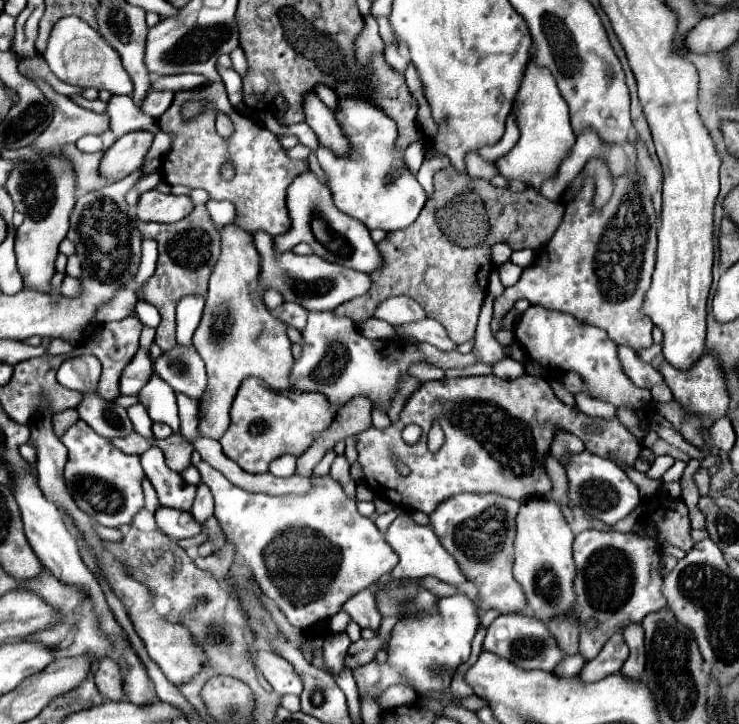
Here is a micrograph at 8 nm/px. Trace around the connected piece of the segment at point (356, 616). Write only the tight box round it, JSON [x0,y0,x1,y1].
[344,589,380,629]

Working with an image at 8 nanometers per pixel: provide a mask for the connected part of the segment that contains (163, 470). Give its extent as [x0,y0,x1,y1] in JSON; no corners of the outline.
[140,447,196,511]

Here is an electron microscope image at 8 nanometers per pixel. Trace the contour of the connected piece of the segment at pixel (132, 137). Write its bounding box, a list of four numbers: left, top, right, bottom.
[100,131,154,181]

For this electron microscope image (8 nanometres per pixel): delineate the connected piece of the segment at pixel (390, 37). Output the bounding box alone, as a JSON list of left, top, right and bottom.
[376,17,398,46]

